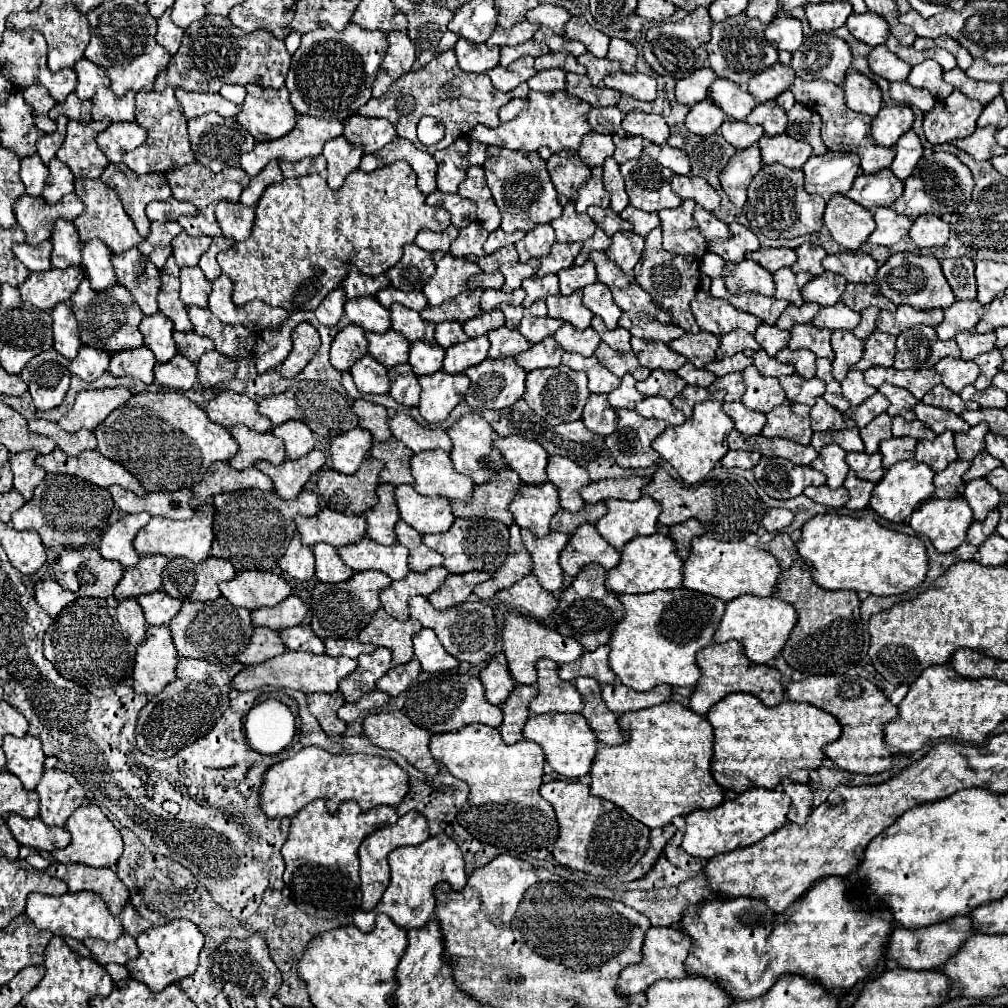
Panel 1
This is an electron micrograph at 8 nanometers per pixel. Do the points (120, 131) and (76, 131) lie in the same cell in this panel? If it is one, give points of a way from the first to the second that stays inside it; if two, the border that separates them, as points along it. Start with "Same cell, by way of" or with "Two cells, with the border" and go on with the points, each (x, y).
Two cells, with the border (110, 123), (110, 126), (104, 132), (101, 132), (96, 139), (99, 148), (103, 151), (103, 154), (107, 157), (107, 160), (110, 163)

